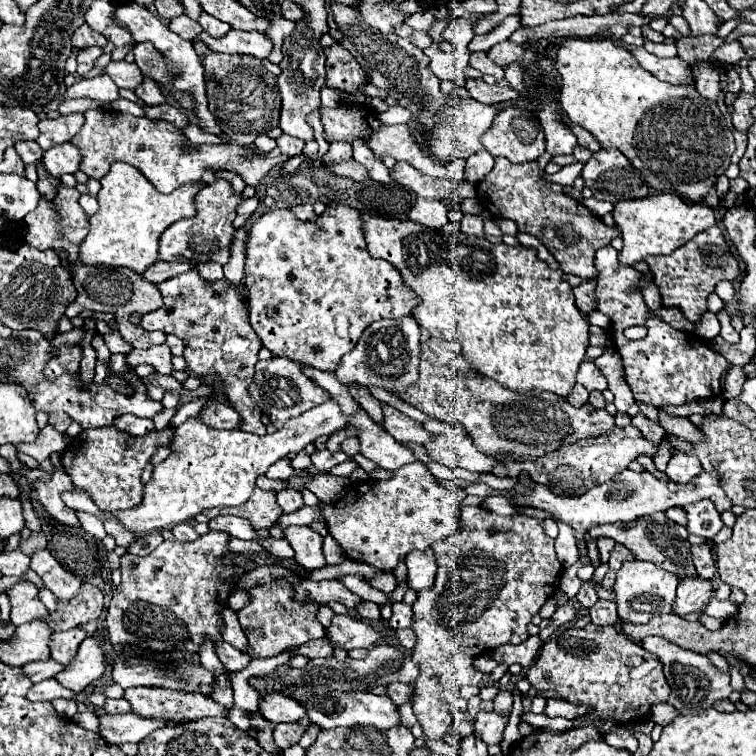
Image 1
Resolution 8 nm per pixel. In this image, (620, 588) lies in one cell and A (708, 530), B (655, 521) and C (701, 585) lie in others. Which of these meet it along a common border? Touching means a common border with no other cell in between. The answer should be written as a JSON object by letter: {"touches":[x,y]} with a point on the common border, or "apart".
{"A":"apart","B":{"touches":[658,567]},"C":{"touches":[675,595]}}

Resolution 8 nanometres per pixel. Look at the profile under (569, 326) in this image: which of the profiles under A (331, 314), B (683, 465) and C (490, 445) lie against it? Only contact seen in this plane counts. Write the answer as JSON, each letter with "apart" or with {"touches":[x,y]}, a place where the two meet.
{"A":{"touches":[389,263]},"B":"apart","C":{"touches":[492,377]}}

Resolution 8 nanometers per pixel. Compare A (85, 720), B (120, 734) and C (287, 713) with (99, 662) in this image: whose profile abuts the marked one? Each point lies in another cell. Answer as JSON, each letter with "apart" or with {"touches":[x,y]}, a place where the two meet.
{"A":"apart","B":"apart","C":"apart"}

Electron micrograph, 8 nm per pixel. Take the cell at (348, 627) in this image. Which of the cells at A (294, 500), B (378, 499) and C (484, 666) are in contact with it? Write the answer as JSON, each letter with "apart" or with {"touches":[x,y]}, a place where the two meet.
{"A":"apart","B":"apart","C":"apart"}

